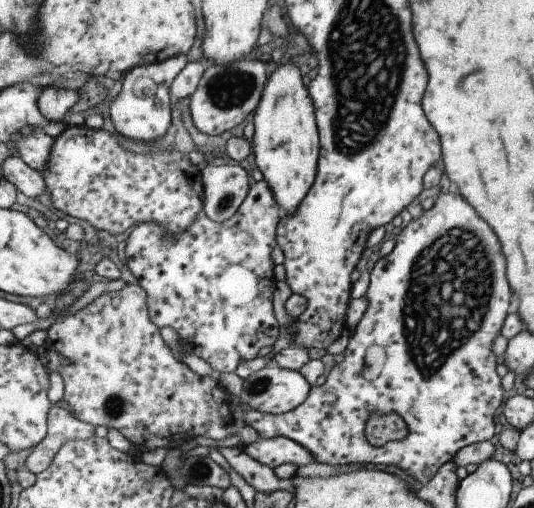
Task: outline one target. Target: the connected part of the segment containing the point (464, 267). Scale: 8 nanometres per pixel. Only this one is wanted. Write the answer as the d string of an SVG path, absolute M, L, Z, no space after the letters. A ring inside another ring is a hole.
M439 192L433 205L425 210L417 219L408 222L400 233L394 237L394 247L386 256L380 257L368 272L368 286L362 295L367 302L365 311L357 325L353 327L348 335L347 345L342 352L341 361L334 364L327 373L324 384L320 386L312 386L307 392L305 401L302 401L297 407L282 414L264 414L259 410L254 410L248 406L243 406L245 411L245 423L249 427L253 427L259 437L273 438L275 435L285 436L302 448L307 449L308 454L315 462L327 464L349 464L349 463L373 463L373 465L383 465L394 471L395 467L405 470L409 476L421 481L424 484L430 480L430 477L448 461L452 461L455 452L462 447L475 442L482 442L491 439L495 431L493 426L493 415L497 413L497 407L503 401L503 390L499 383L499 376L495 372L495 358L491 350L493 339L500 334L503 319L507 315L507 307L509 307L509 299L511 299L511 291L507 287L505 281L505 259L501 257L501 249L499 249L499 241L495 239L493 231L489 229L489 225L485 221L481 221L477 217L477 213L469 207L469 203L465 203L459 195L451 195L451 193ZM371 413L396 413L403 419L407 425L408 435L401 441L387 441L379 447L371 446L365 438L363 427L365 421L369 419Z

